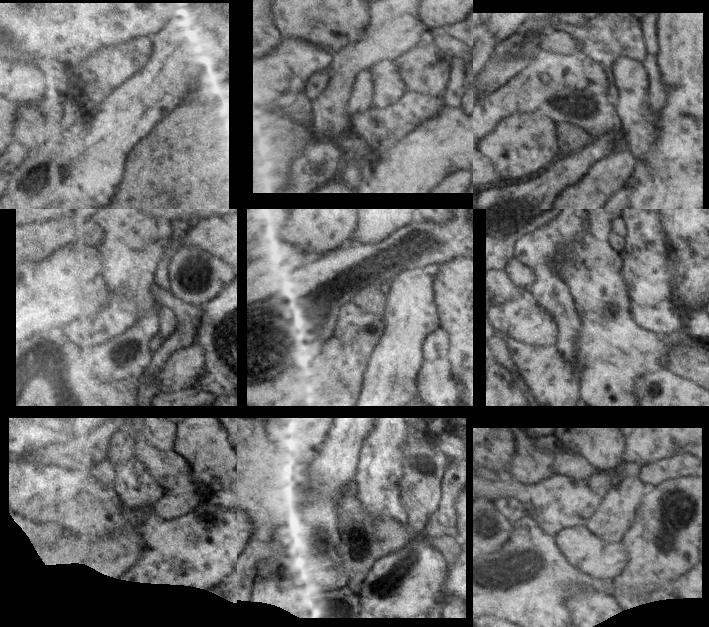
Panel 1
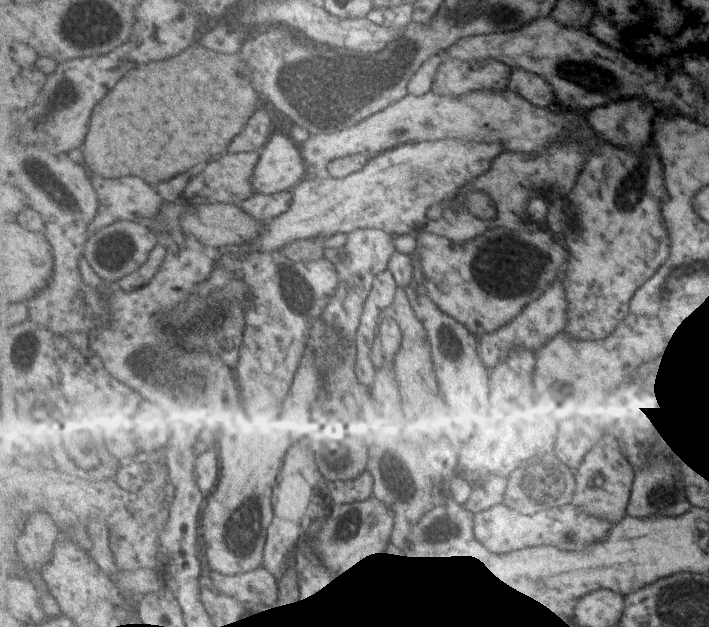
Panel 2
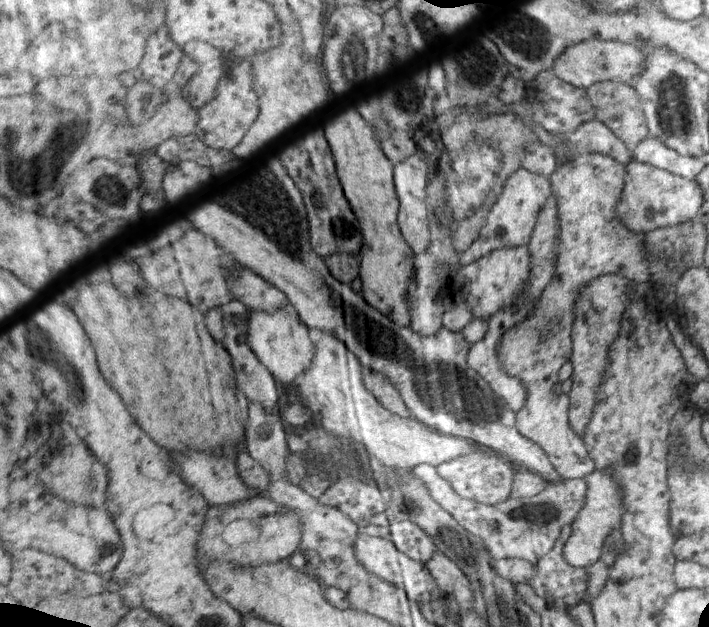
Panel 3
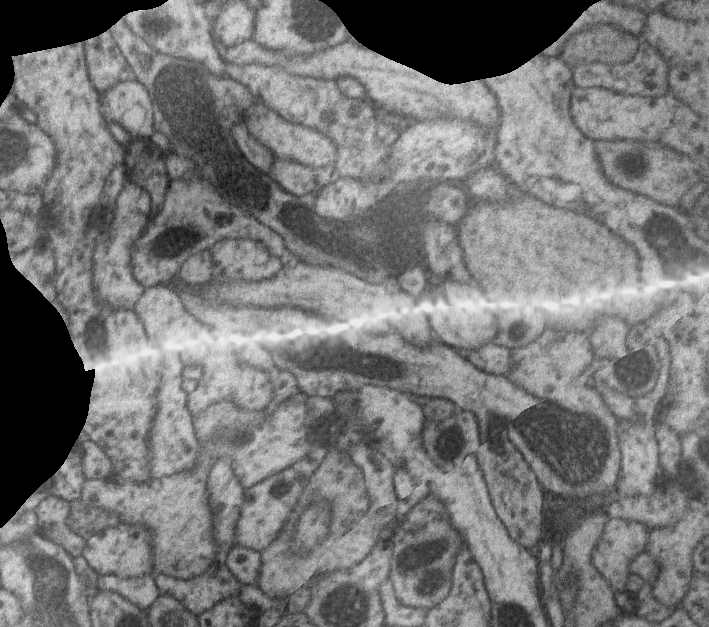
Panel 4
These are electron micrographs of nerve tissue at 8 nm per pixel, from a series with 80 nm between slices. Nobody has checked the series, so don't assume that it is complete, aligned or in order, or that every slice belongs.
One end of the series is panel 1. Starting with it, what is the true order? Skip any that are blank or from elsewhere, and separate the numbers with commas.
1, 3, 4, 2

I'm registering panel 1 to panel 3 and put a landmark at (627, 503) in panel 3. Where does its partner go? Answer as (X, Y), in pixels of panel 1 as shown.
(673, 134)

